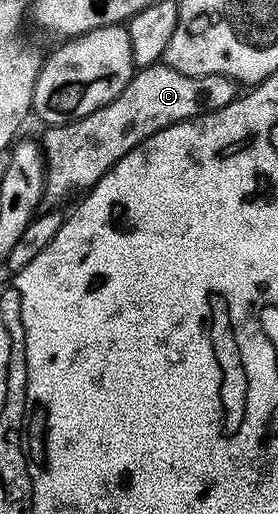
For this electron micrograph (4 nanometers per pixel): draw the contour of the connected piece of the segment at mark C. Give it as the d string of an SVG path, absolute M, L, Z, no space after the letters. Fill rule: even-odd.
M163 61L140 68L123 93L107 105L95 109L82 119L58 123L44 128L45 140L39 146L45 157L45 188L40 210L56 211L65 195L79 187L94 187L135 145L151 137L159 129L196 119L202 113L215 113L236 99L239 94L234 80L225 75L184 75Z

